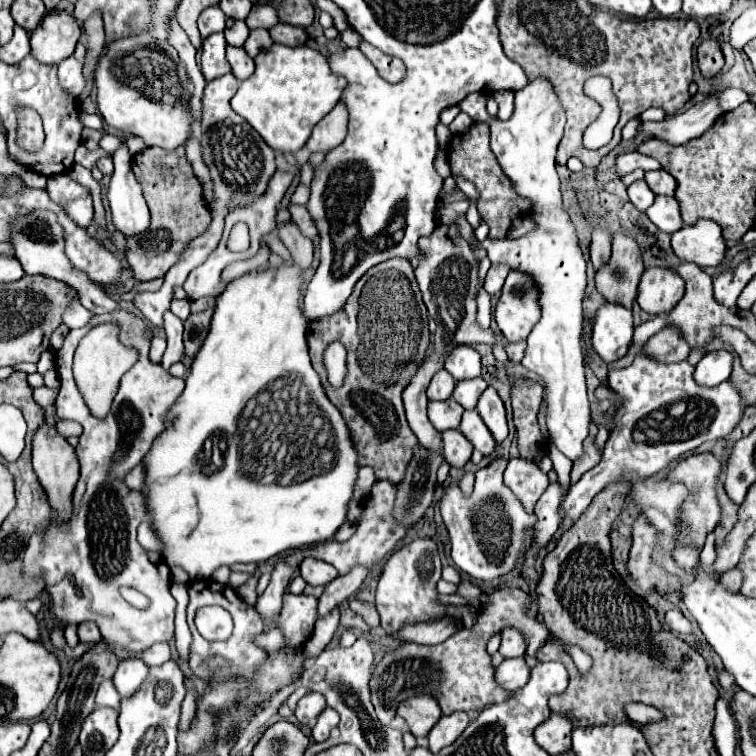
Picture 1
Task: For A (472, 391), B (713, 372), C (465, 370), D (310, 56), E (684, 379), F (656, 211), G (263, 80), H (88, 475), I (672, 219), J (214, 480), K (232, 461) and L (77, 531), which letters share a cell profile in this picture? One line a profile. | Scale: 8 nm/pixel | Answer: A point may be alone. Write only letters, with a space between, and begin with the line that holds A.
A
B
C
D G
E
F I
H L
J K

